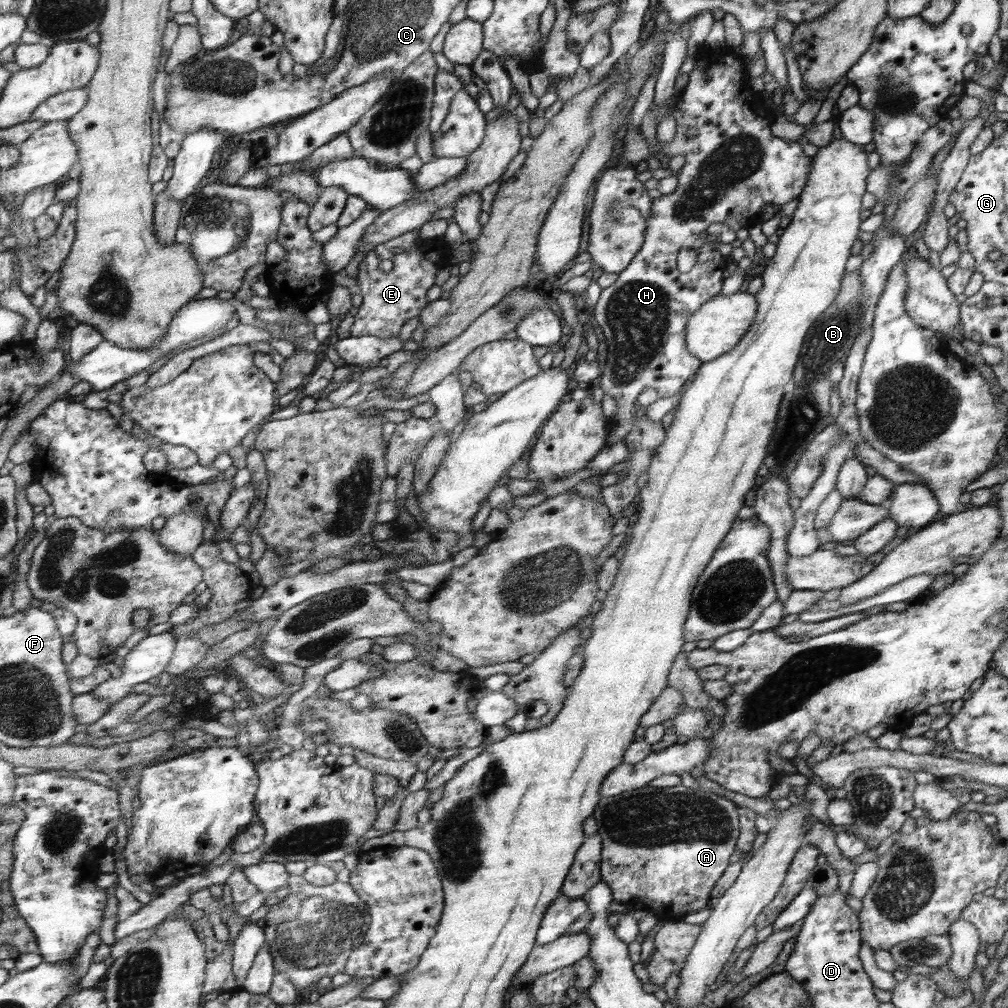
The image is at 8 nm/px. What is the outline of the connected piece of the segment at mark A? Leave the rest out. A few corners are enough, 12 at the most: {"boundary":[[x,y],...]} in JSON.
{"boundary":[[648,784],[602,797],[600,879],[657,922],[708,904],[737,803]]}

